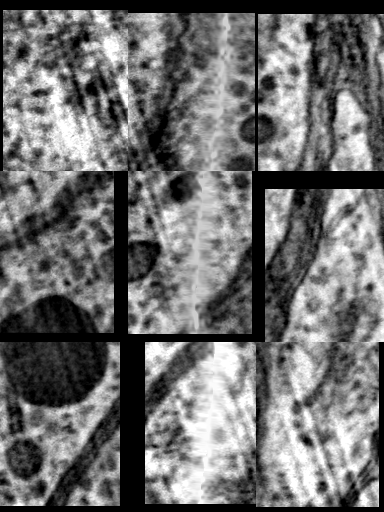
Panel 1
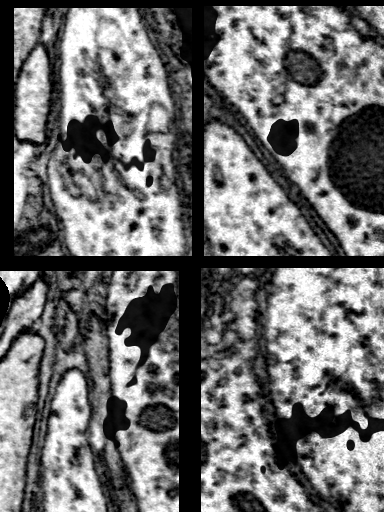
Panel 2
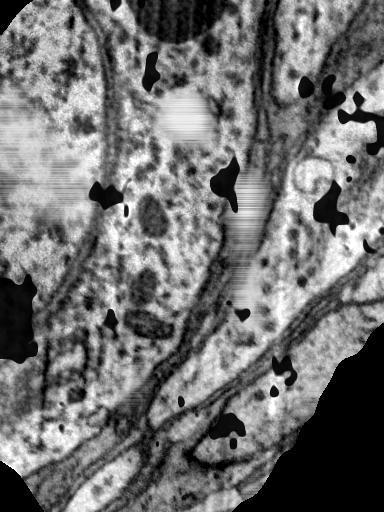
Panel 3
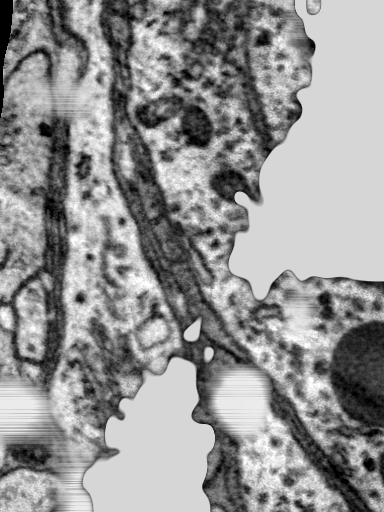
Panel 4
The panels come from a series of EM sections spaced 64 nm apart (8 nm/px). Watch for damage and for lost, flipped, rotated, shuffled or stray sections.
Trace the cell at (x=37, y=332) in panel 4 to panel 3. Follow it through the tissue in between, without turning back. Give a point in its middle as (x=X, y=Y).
(x=378, y=280)

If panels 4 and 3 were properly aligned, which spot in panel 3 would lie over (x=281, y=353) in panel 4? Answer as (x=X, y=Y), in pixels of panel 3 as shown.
(x=234, y=70)

